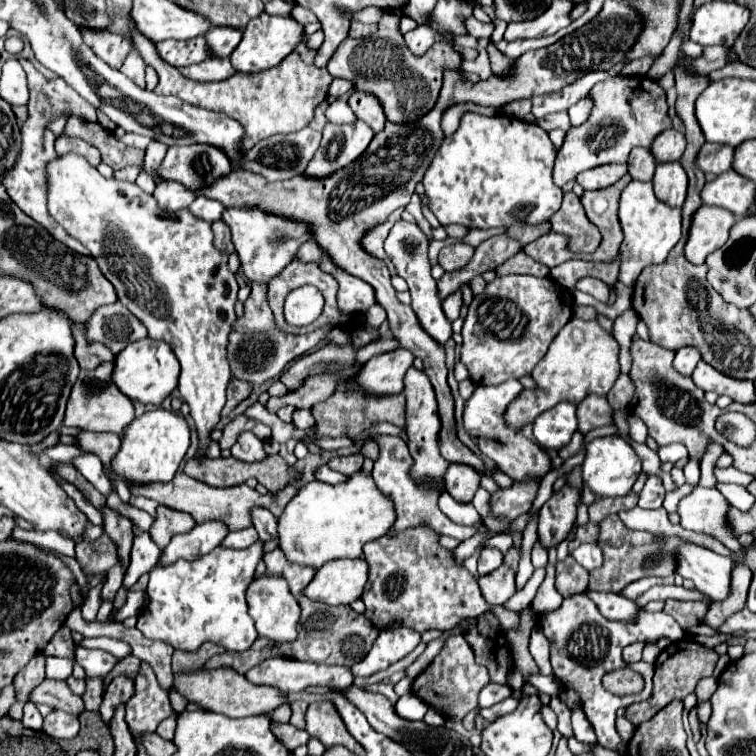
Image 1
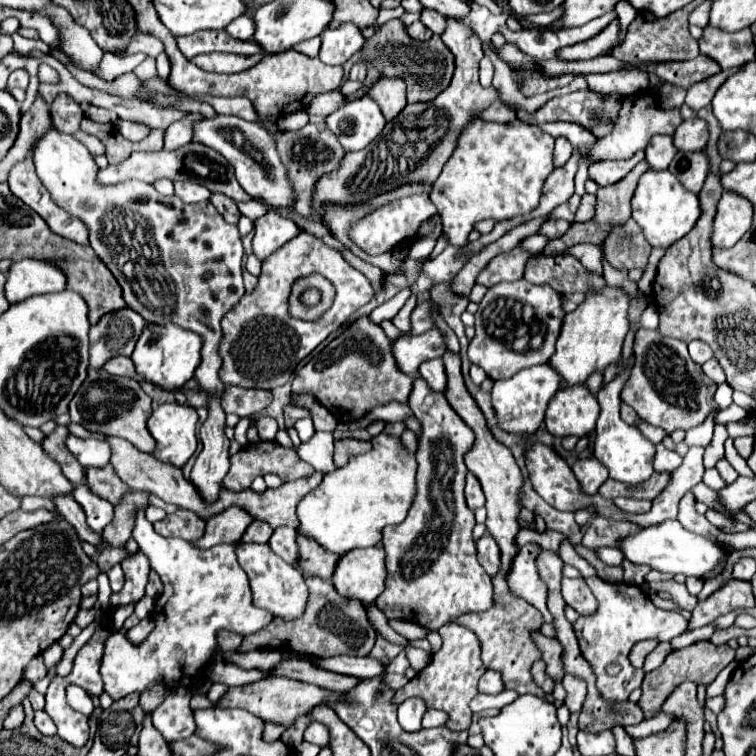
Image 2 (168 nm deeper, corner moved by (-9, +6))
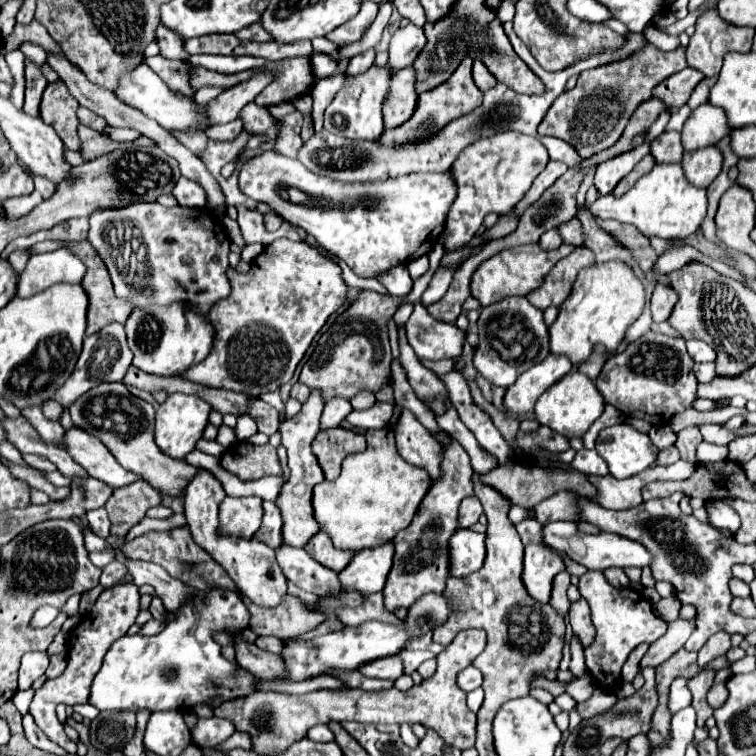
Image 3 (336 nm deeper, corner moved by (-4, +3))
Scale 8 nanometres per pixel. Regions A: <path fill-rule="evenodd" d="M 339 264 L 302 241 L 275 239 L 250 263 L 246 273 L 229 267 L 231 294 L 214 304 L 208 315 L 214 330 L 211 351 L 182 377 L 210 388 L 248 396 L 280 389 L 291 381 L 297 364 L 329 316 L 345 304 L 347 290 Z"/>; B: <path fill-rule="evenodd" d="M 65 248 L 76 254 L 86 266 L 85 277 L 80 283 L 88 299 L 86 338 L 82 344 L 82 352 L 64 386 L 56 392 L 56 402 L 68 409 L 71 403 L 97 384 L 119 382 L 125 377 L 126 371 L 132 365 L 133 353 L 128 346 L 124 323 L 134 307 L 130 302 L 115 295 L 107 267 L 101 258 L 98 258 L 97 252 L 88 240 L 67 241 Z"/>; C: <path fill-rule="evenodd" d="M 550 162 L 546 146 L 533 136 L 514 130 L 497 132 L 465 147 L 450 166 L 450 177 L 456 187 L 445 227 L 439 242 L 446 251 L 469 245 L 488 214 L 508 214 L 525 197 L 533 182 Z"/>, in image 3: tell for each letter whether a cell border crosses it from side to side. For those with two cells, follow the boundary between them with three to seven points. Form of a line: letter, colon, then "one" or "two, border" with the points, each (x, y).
A: one
B: two, border (123, 324), (119, 321), (112, 321), (86, 335)
C: one

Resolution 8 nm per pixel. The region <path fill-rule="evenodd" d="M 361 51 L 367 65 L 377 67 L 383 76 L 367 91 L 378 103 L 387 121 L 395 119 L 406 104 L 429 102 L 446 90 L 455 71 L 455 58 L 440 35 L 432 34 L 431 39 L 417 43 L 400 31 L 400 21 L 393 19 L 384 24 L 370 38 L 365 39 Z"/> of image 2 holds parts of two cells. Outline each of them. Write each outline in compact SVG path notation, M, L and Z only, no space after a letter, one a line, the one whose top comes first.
M393 19L384 24L370 38L365 39L361 51L367 65L377 67L383 78L401 76L407 85L407 104L429 102L446 90L455 71L455 58L440 35L432 34L431 39L417 43L400 31L400 21Z
M401 76L378 80L367 94L378 103L387 121L395 119L407 104L407 85Z

